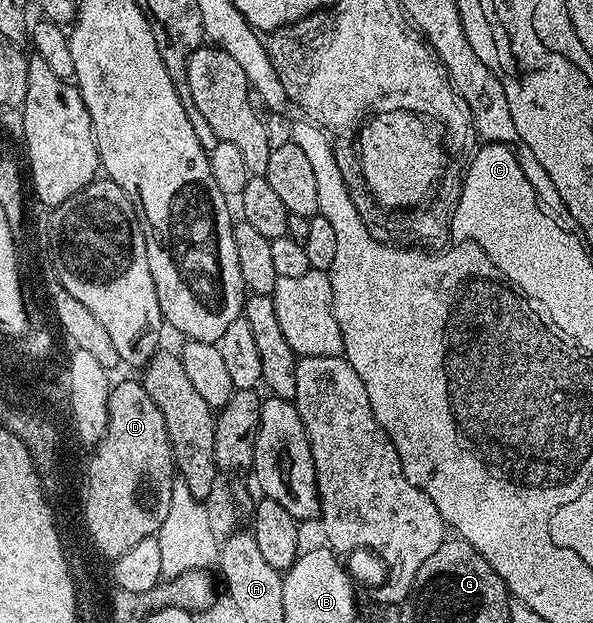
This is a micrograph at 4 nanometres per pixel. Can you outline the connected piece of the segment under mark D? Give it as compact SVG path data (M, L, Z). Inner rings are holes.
M121 380L109 390L109 421L107 430L96 441L97 449L92 449L93 468L89 468L89 488L85 488L85 508L89 508L89 527L93 529L98 544L105 553L131 550L135 542L154 535L161 527L165 511L171 506L171 490L175 483L173 447L159 414L159 406L147 394L144 383L137 380Z

